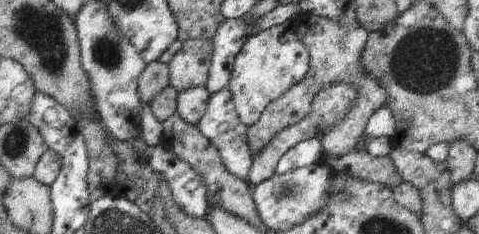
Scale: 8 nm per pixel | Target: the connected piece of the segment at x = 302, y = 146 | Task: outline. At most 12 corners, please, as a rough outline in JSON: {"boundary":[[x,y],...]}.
{"boundary":[[318,139],[292,147],[278,161],[281,175],[323,160]]}

